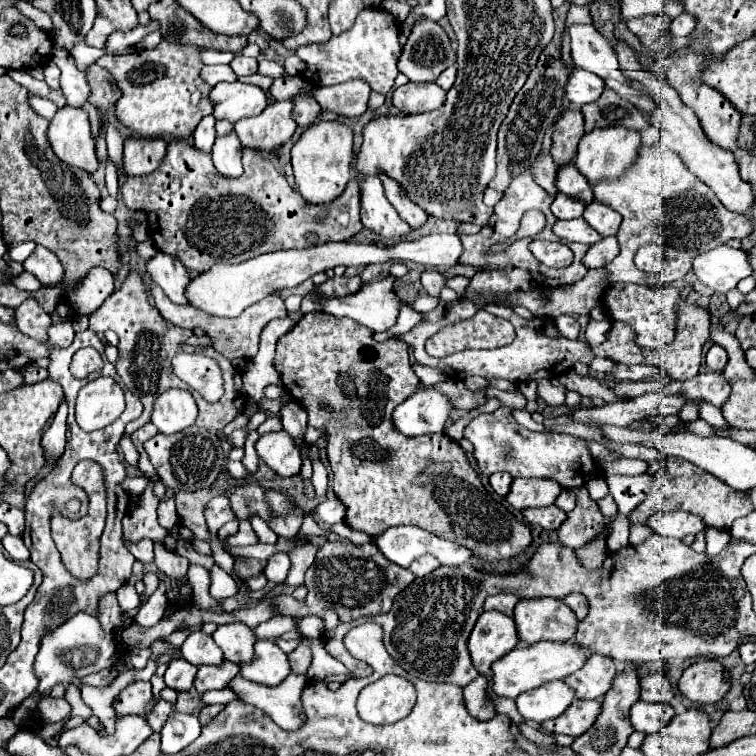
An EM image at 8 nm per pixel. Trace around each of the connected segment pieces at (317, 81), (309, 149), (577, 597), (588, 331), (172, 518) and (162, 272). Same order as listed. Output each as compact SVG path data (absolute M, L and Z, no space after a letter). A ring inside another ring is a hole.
M365 8L363 12L359 12L355 24L347 32L333 36L323 44L305 44L297 48L297 56L307 64L303 72L305 80L309 80L317 88L341 84L351 78L363 78L375 92L387 94L399 74L397 60L401 56L401 44L397 38L399 22L393 14L379 8Z
M315 122L291 148L291 164L297 192L311 204L335 200L351 180L355 160L355 132L341 122Z
M567 594L565 598L563 598L563 602L577 614L577 618L579 620L583 620L585 616L587 616L587 610L589 610L589 604L587 604L587 598L583 596L583 594Z
M589 320L587 328L585 328L585 338L587 338L587 344L589 346L595 346L595 344L601 344L607 334L611 332L611 322L609 320ZM595 342L595 344L593 344Z
M174 499L161 500L157 514L159 524L168 530L172 530L179 520Z
M157 252L153 258L147 260L145 268L151 280L161 286L161 290L169 296L169 300L173 300L175 304L187 304L183 292L191 276L177 258L167 256L165 252Z

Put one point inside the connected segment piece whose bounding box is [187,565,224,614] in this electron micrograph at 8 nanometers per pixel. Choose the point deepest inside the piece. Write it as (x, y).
(198, 577)

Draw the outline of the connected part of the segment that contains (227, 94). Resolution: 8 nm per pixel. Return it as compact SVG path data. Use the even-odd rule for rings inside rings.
M219 82L211 92L209 100L213 102L213 116L217 120L225 118L235 124L241 118L257 116L267 106L265 92L257 86L243 84L243 82Z

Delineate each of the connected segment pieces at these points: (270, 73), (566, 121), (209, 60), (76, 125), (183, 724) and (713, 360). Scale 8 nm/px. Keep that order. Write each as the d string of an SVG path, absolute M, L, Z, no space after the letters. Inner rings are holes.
M261 60L261 62L259 62L259 72L261 72L261 75L276 79L281 78L285 70L283 70L283 66L281 66L281 64L277 64L277 62Z
M569 108L557 118L557 122L553 124L553 136L551 136L553 138L551 154L557 166L563 166L575 158L577 144L583 134L585 130L583 130L581 110Z
M199 50L203 64L229 64L233 60L231 52L219 52L219 50Z
M61 108L49 124L49 142L59 160L69 166L91 174L101 164L89 126L89 116L83 108Z
M173 712L159 734L161 734L161 752L177 754L185 746L189 746L193 740L199 738L201 724L195 714Z
M713 344L711 350L707 352L707 358L705 360L707 360L707 366L711 370L723 370L725 364L727 364L727 352L725 352L725 348Z

